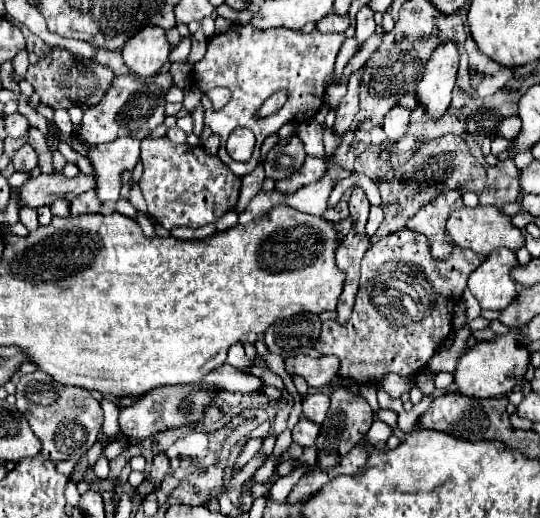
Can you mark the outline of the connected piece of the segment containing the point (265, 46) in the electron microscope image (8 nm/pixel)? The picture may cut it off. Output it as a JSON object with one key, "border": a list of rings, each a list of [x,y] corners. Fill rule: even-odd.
{"border":[[[233,24],[229,32],[219,34],[207,42],[207,54],[203,60],[199,60],[193,66],[193,84],[199,86],[203,92],[201,104],[205,110],[205,126],[211,128],[213,134],[219,134],[221,146],[217,156],[235,172],[237,176],[245,176],[255,170],[259,164],[259,148],[263,140],[271,134],[275,134],[283,124],[291,120],[305,120],[315,116],[315,112],[323,106],[325,88],[329,84],[335,84],[335,58],[345,44],[347,36],[341,34],[321,34],[319,30],[313,30],[309,34],[289,30],[289,28],[273,28],[273,30],[257,30],[243,24]],[[211,88],[229,88],[231,98],[223,106],[223,110],[213,112],[213,106],[207,98],[207,90]],[[275,90],[287,90],[289,100],[281,110],[267,118],[257,118],[257,110],[261,104],[275,92]],[[235,128],[249,128],[255,134],[255,150],[251,160],[237,162],[233,160],[225,150],[225,140]]]}

